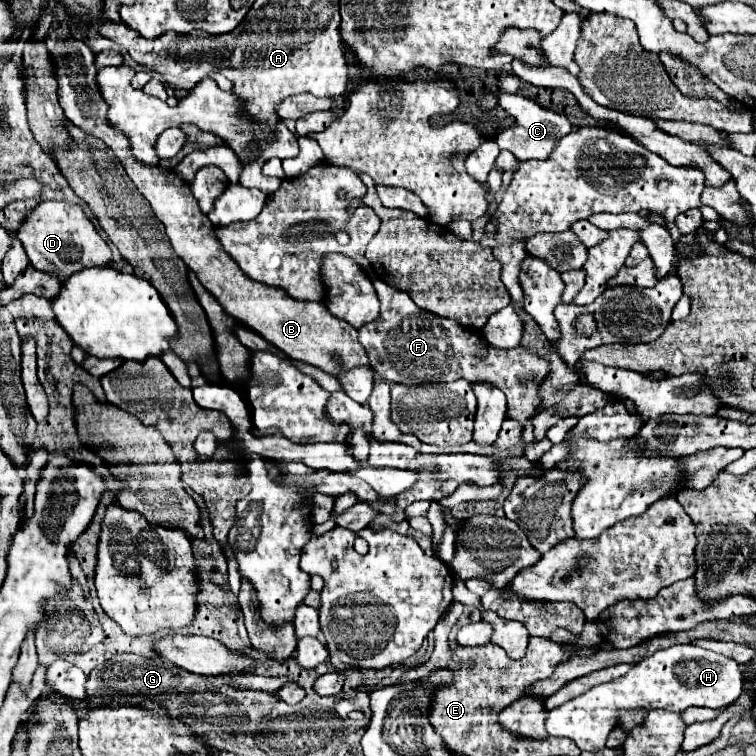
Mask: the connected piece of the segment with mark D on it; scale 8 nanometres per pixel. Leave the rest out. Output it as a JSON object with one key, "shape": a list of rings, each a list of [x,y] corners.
{"shape":[[[42,202],[30,210],[24,218],[18,238],[24,244],[24,250],[36,270],[56,276],[60,282],[66,282],[72,274],[92,266],[110,266],[112,252],[110,246],[96,232],[94,224],[86,218],[78,204],[68,202]]]}

